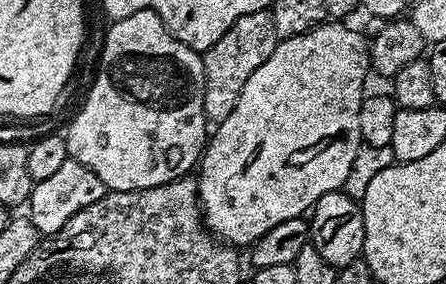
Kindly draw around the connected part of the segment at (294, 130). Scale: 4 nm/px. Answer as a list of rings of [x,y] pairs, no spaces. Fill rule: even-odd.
[[[326,20],[313,30],[308,30],[306,34],[280,39],[275,52],[271,52],[271,56],[267,56],[267,60],[263,60],[263,64],[259,64],[255,72],[251,72],[247,84],[243,84],[243,92],[239,92],[239,101],[235,103],[231,116],[227,116],[227,120],[216,123],[214,130],[217,131],[214,134],[212,131],[208,139],[199,163],[201,174],[196,175],[196,180],[203,221],[209,233],[220,241],[234,248],[248,248],[255,240],[259,240],[259,236],[263,236],[263,232],[267,232],[267,228],[275,228],[275,224],[283,220],[302,217],[306,212],[312,211],[315,203],[324,194],[340,191],[344,187],[347,172],[351,172],[351,164],[355,164],[355,156],[363,145],[359,132],[359,108],[367,96],[365,77],[370,77],[371,74],[367,38],[364,38],[359,31],[345,25],[349,24],[341,20]]]

